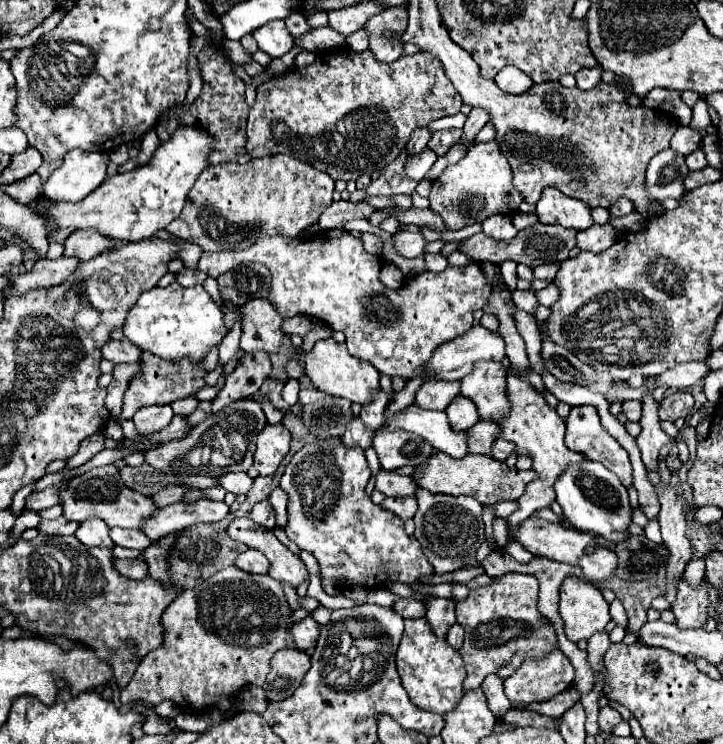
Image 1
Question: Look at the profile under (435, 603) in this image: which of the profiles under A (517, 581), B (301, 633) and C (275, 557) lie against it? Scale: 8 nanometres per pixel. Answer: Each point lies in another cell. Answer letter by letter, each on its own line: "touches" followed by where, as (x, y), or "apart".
A: touches (454, 610)
B: apart
C: apart

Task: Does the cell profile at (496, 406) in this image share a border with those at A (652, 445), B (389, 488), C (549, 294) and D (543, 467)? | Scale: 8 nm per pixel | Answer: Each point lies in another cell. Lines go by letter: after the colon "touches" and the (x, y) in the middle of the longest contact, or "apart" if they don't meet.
A: apart
B: apart
C: apart
D: touches (508, 398)

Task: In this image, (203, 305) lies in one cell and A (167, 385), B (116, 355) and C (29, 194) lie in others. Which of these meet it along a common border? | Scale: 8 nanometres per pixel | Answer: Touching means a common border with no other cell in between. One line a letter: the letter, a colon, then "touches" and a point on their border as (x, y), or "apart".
A: touches (161, 358)
B: touches (134, 344)
C: apart

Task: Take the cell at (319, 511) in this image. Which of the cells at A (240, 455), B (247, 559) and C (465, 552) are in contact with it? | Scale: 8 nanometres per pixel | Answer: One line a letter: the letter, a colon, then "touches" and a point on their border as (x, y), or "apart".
A: apart
B: apart
C: touches (424, 554)

